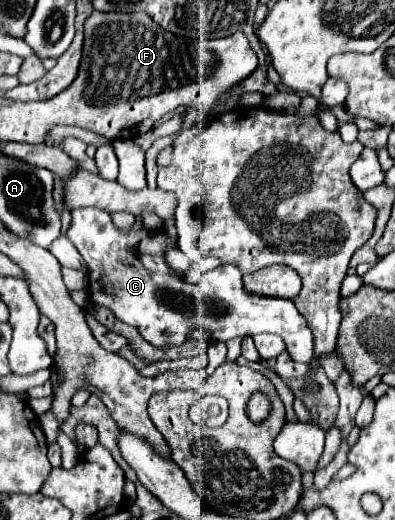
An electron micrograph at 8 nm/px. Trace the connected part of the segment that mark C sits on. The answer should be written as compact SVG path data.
M94 207L72 209L72 223L66 235L74 243L74 247L82 253L82 257L90 267L88 279L90 279L92 301L112 309L120 321L136 327L140 335L156 347L182 345L188 339L206 339L206 335L208 341L228 341L238 335L254 337L258 333L276 333L284 339L286 351L294 361L312 363L316 359L312 331L306 325L306 319L294 307L294 303L276 297L252 297L242 289L242 273L236 265L220 265L218 269L202 275L200 285L188 285L184 283L182 277L176 277L166 265L164 255L168 251L168 237L162 231L150 231L144 225L134 223L130 233L122 233L120 229L114 227L110 213Z

